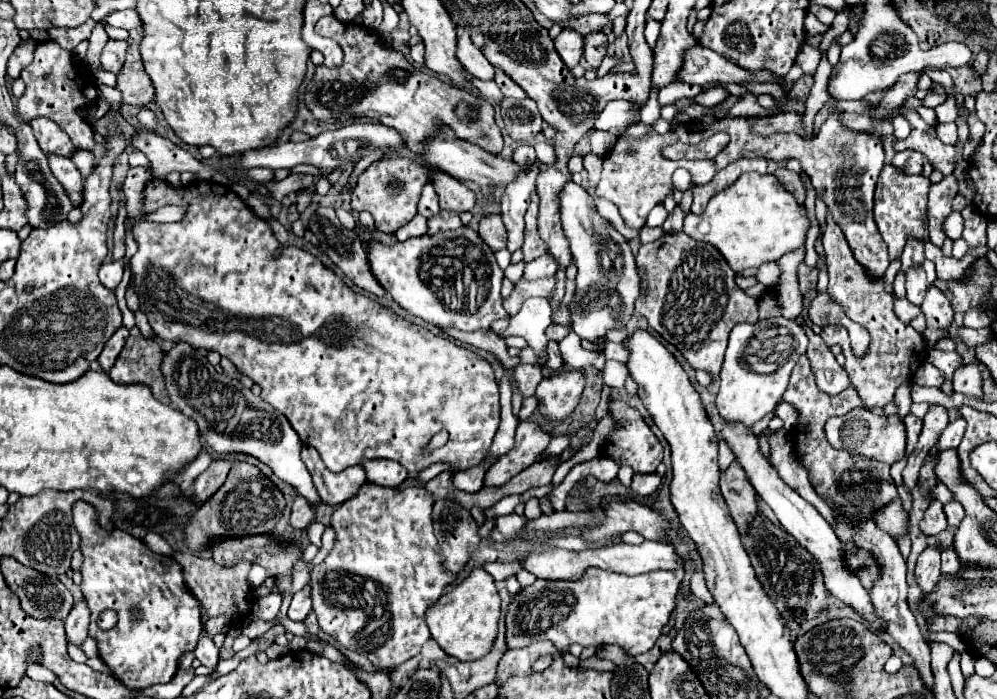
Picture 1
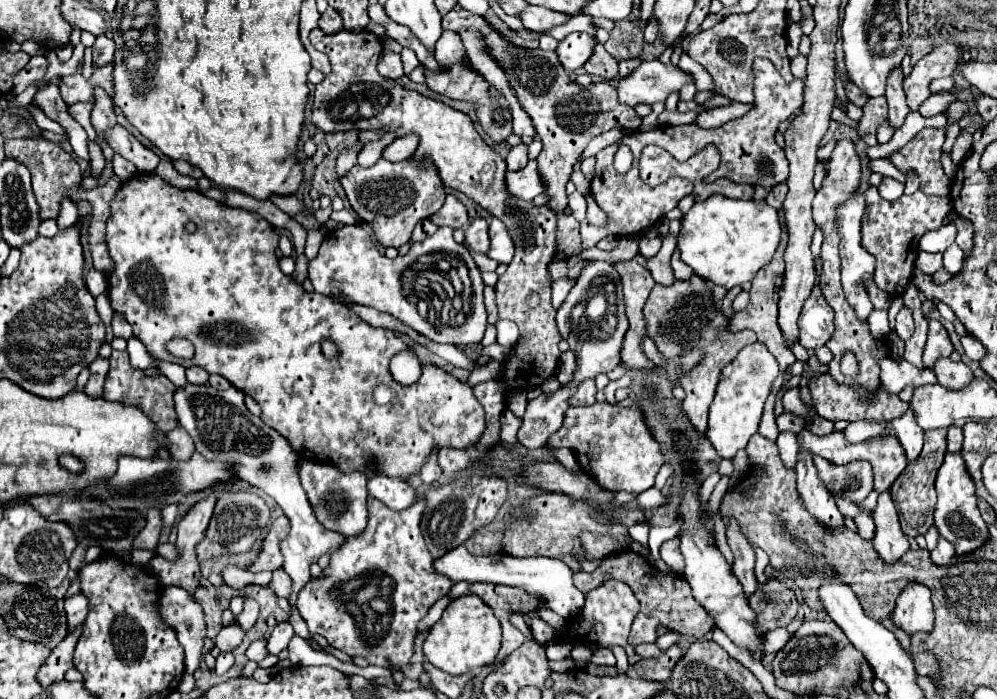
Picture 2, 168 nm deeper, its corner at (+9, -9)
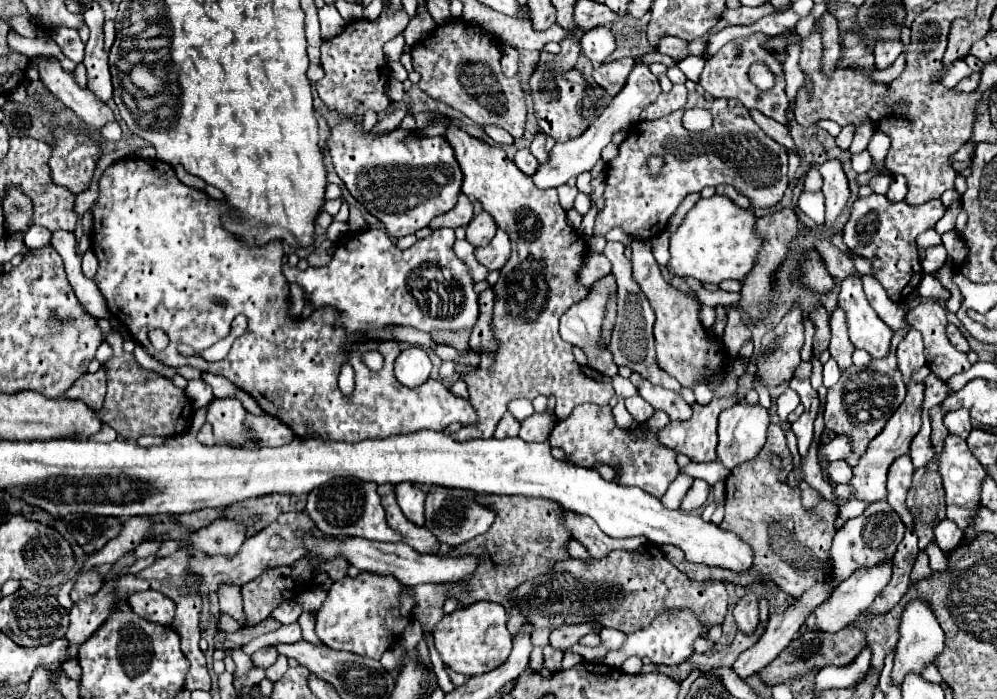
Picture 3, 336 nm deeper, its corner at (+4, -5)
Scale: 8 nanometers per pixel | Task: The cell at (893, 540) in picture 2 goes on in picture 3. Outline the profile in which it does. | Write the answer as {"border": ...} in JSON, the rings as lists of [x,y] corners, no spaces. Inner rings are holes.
{"border":[[[878,563],[878,567],[860,567],[858,571],[854,571],[854,575],[850,575],[846,581],[842,581],[832,593],[832,597],[822,603],[814,613],[816,613],[816,629],[820,631],[840,631],[842,627],[846,627],[850,621],[856,619],[858,613],[866,611],[870,607],[870,603],[876,599],[876,595],[886,587],[886,583],[890,583],[892,577],[892,563]]]}

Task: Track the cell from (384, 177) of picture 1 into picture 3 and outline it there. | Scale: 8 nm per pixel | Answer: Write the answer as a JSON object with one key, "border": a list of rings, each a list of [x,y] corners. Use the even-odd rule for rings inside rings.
{"border":[[[344,121],[332,129],[328,145],[334,169],[346,183],[352,197],[384,223],[392,239],[414,235],[418,229],[426,227],[434,217],[450,211],[456,205],[462,185],[462,171],[454,161],[454,151],[450,149],[444,137],[420,137],[414,131],[398,131],[398,129],[386,135],[370,135],[360,131],[358,123]],[[398,133],[406,133],[406,139],[402,139]]]}

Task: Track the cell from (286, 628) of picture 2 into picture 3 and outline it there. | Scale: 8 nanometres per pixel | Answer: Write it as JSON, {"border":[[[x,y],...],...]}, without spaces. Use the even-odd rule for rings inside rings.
{"border":[[[274,645],[262,647],[262,649],[258,649],[258,651],[252,655],[254,665],[256,665],[256,667],[264,667],[264,669],[268,669],[268,667],[276,661],[276,657],[278,657],[278,651],[274,651]]]}

